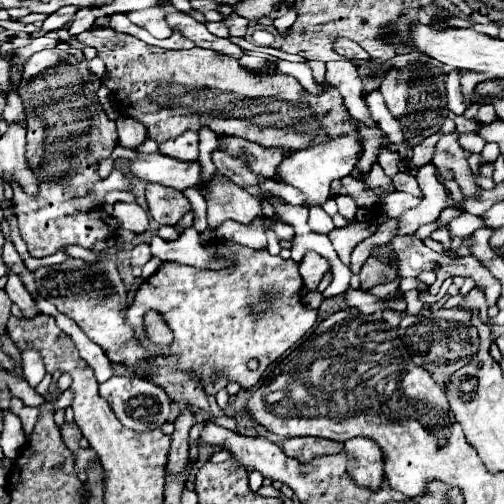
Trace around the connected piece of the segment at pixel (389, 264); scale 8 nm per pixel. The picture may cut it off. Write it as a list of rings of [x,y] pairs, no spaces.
[[[368,256],[360,270],[360,290],[370,290],[378,284],[386,284],[396,280],[398,268],[396,268],[396,258],[394,256]]]

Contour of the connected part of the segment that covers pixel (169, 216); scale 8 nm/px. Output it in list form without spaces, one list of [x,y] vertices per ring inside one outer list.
[[[154,182],[146,184],[146,202],[150,216],[158,224],[176,224],[190,210],[190,202],[182,192]]]

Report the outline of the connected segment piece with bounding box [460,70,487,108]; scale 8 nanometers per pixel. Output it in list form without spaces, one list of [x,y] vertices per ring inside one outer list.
[[[462,70],[460,81],[461,92],[467,108],[472,104],[470,97],[473,94],[476,85],[486,79],[484,74]]]

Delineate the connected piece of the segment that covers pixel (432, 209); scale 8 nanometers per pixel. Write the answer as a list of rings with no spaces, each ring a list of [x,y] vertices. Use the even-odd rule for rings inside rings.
[[[432,162],[418,168],[416,180],[418,180],[420,190],[424,192],[424,198],[422,198],[422,202],[416,208],[406,210],[398,218],[402,236],[416,232],[418,226],[422,226],[422,224],[434,222],[440,216],[440,210],[444,210],[448,206],[456,206],[454,200],[444,192],[442,184],[434,176],[436,176],[436,166]]]

